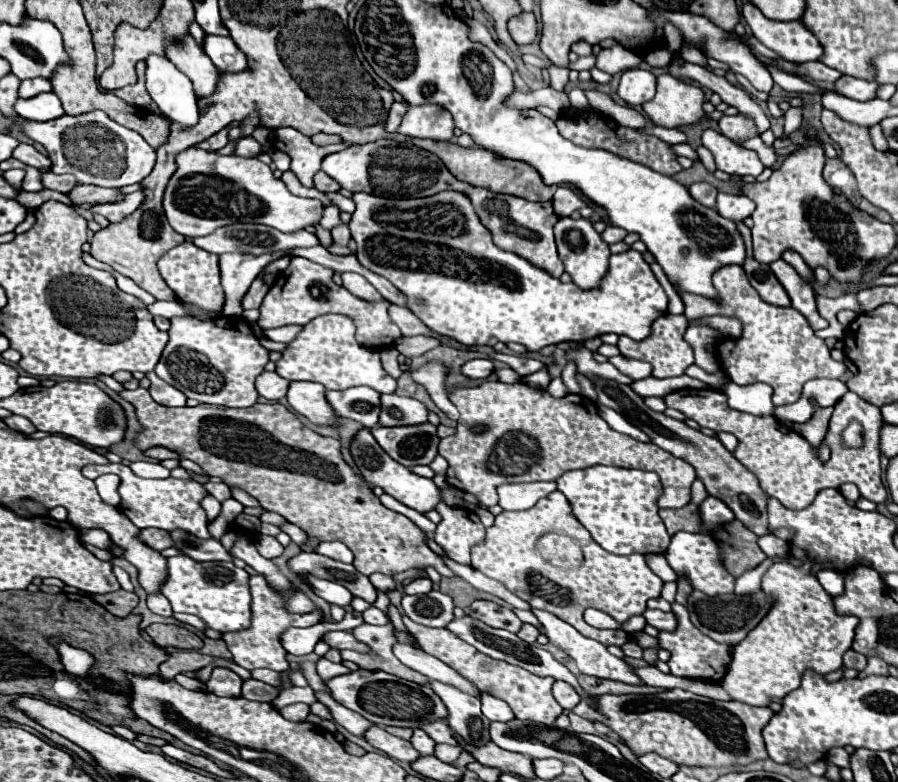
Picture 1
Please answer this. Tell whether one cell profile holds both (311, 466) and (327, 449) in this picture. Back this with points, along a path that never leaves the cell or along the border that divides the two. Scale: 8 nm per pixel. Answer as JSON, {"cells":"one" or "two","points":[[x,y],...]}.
{"cells":"one","points":[[322,460]]}

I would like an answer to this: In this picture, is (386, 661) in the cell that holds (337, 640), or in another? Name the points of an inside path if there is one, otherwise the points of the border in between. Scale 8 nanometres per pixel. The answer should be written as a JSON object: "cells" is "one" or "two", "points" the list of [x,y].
{"cells":"two","points":[[341,651],[344,649],[355,649],[362,652],[369,652],[368,645],[363,644],[362,642],[358,642],[358,640],[356,640],[352,632]]}

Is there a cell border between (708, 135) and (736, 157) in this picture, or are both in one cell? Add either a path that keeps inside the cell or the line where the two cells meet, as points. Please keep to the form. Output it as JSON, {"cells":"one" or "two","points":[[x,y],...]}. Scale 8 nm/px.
{"cells":"one","points":[[720,149]]}

